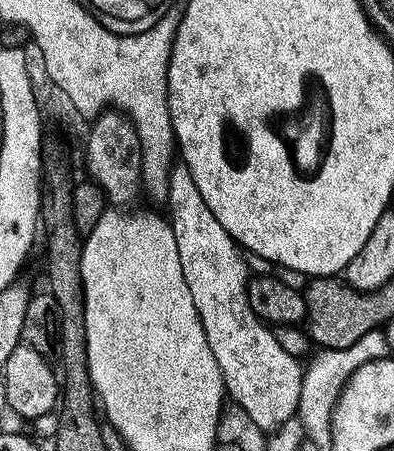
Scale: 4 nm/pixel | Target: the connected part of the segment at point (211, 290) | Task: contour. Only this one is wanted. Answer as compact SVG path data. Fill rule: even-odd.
M175 163L171 166L171 174L167 183L167 200L165 208L171 212L169 224L173 231L173 239L177 239L177 255L181 255L181 275L185 275L185 287L189 287L189 296L193 298L193 307L197 307L197 315L201 319L201 327L205 327L205 339L209 339L209 351L213 351L213 359L217 359L217 367L221 367L226 394L236 405L240 405L264 431L274 431L281 423L296 416L301 395L301 379L304 366L300 358L289 355L273 339L270 328L249 307L247 283L249 272L243 262L244 254L235 240L217 223L217 215L209 211L207 204L201 199L201 191L197 191L197 183L193 183L193 175L187 166Z

